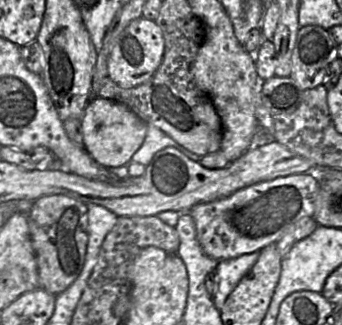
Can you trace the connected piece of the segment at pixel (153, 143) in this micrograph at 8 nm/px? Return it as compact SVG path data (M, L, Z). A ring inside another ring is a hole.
M151 123L146 124L147 132L144 142L138 149L138 151L132 156L130 162L126 166L129 166L131 163L134 162L146 166L150 163L150 161L158 151L166 147L174 147L181 151L192 161L200 163L202 157L189 151L184 146L177 143L174 139L172 139L169 135L160 130L155 125Z

